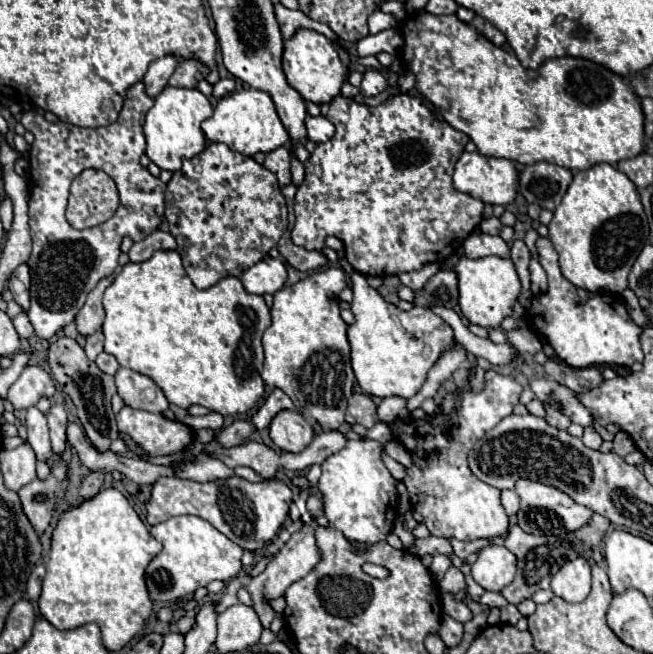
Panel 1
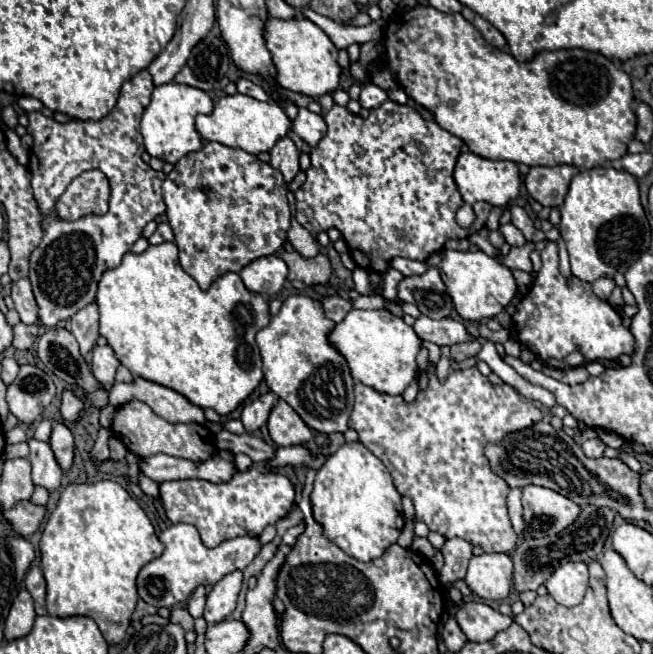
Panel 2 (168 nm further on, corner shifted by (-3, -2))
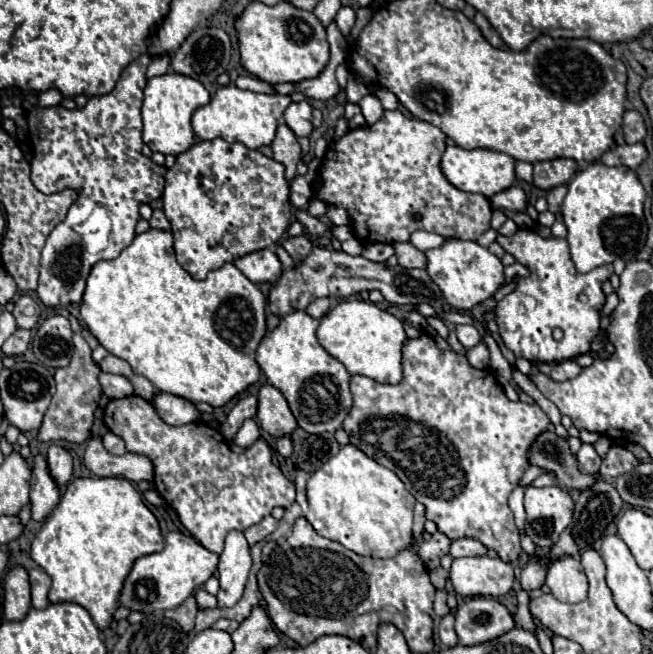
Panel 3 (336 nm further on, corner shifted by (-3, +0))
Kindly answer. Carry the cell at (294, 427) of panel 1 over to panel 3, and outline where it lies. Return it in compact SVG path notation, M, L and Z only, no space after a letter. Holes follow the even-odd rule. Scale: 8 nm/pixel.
M264 384L258 392L256 420L260 420L262 430L266 430L268 434L272 434L276 438L292 434L294 428L298 426L290 408L288 408L286 398L272 384Z

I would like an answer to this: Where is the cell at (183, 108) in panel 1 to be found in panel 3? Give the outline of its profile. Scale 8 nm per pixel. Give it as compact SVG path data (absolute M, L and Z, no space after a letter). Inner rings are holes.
M168 72L148 80L144 88L144 104L142 104L142 122L144 122L144 142L150 146L152 152L172 154L178 156L186 152L194 144L194 132L190 126L190 118L196 108L210 102L208 90L194 78L184 74Z

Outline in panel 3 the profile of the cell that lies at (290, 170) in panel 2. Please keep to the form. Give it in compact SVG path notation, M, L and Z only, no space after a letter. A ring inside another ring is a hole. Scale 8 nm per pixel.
M284 122L278 124L272 150L274 150L274 160L286 166L286 180L290 182L296 176L296 166L302 156L300 156L300 144L296 134Z

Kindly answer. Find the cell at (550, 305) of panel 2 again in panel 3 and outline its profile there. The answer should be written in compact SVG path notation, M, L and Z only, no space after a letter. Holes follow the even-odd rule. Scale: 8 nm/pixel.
M520 228L510 238L498 234L496 242L530 272L530 276L520 278L516 288L496 306L500 338L514 352L514 356L522 356L530 362L562 362L589 352L592 339L600 330L600 308L604 304L602 280L608 280L614 274L612 264L580 274L570 260L566 240L542 238L534 230L526 228ZM554 328L564 332L560 342L552 338Z

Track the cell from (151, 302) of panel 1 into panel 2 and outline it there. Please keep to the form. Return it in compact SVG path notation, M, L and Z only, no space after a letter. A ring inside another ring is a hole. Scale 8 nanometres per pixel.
M172 242L148 246L142 254L126 254L122 264L106 270L96 294L100 308L100 334L116 352L118 360L134 374L166 388L176 390L200 408L212 408L220 416L234 412L262 382L262 360L256 346L256 332L268 326L268 300L246 290L242 278L234 272L218 278L206 292L200 290L178 262L178 248Z

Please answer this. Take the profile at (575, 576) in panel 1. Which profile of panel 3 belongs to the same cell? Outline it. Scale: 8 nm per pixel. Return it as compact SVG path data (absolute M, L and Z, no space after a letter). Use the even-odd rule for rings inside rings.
M562 556L550 566L546 586L560 602L582 602L588 596L584 568L572 556Z

